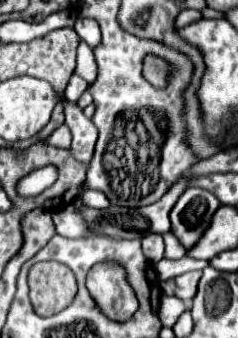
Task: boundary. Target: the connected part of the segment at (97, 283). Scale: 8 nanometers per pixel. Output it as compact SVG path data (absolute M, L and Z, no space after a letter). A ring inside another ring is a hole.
M116 261L94 265L86 277L86 285L108 319L126 321L138 309L138 299L126 281L126 271Z

